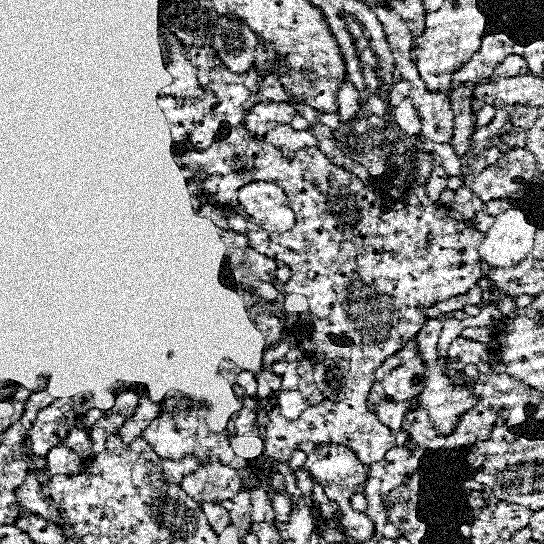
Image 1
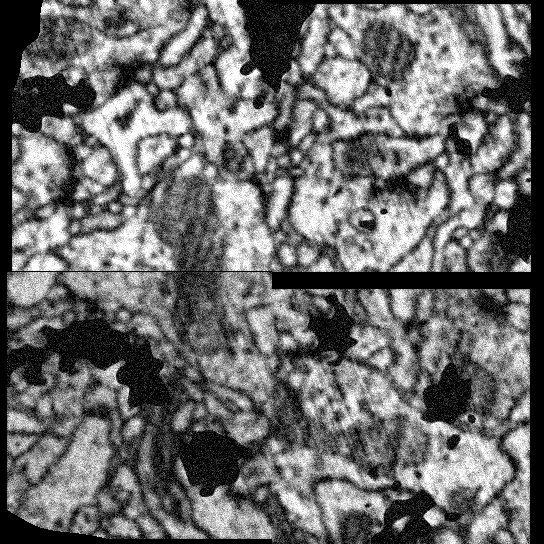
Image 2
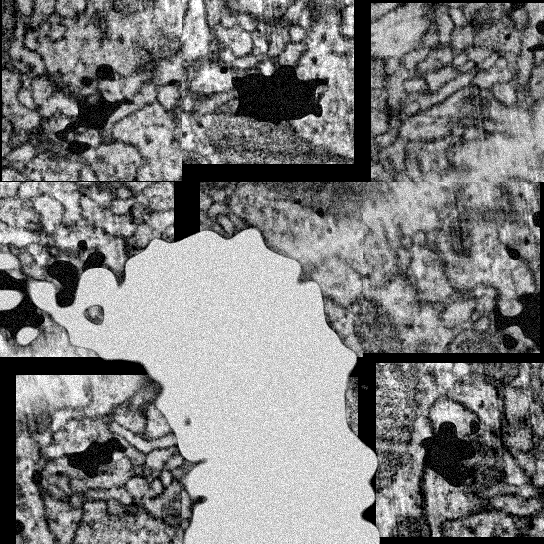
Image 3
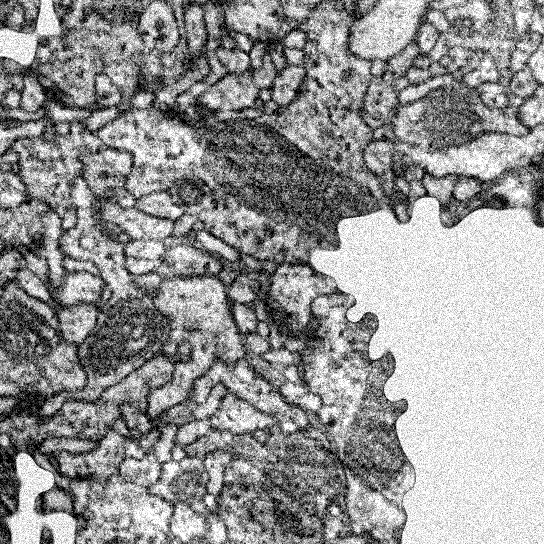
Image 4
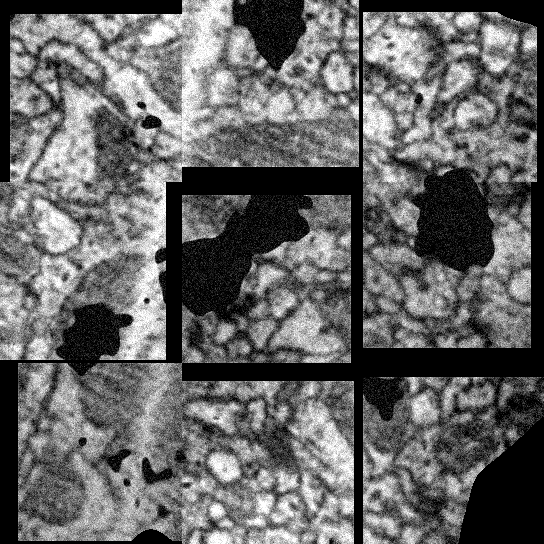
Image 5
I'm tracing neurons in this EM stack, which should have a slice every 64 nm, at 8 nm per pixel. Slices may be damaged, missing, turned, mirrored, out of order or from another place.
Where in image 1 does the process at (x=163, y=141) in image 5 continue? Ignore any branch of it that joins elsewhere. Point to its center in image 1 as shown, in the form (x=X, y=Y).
(x=406, y=118)

